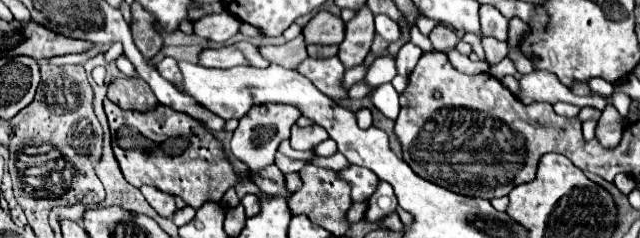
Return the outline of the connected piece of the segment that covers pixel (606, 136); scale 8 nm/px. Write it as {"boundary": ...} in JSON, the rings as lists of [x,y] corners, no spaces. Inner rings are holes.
{"boundary":[[[603,97],[607,101],[607,107],[603,109],[603,115],[599,119],[599,125],[597,125],[597,141],[603,145],[603,147],[617,147],[621,143],[621,125],[623,125],[623,117],[617,113],[617,109],[613,107],[613,101],[611,97]]]}

